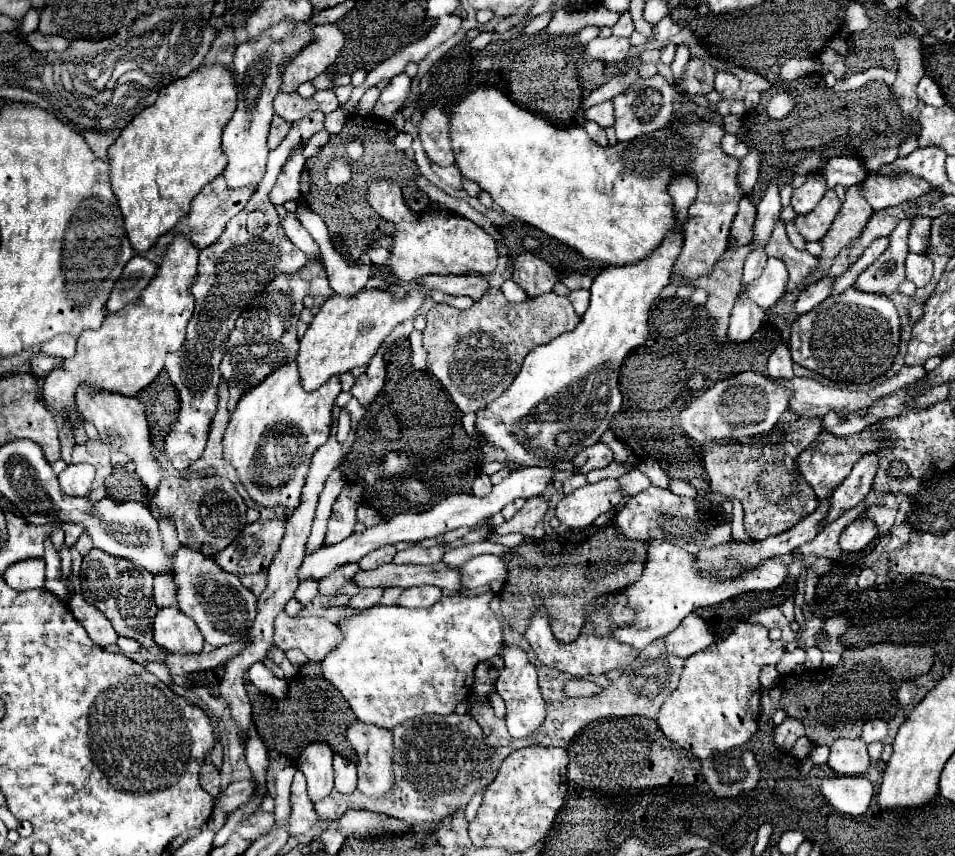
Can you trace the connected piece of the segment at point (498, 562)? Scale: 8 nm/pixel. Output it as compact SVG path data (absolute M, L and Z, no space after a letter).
M482 554L466 562L462 568L462 582L466 584L466 590L474 590L480 586L488 586L492 582L506 582L508 578L508 566L502 556L494 554Z

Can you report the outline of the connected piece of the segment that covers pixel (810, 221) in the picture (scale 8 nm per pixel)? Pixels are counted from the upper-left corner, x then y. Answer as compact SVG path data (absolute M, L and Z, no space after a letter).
M833 189L828 190L812 212L794 218L794 224L800 232L800 236L806 242L820 242L826 236L826 232L830 230L841 206L836 192Z

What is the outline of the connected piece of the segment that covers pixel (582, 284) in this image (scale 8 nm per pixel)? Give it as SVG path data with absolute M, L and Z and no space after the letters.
M568 274L562 278L562 284L568 286L568 290L578 290L578 288L590 288L592 278L588 274Z

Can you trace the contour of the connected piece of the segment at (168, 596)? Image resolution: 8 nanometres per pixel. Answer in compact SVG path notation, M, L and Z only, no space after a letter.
M164 572L164 574L156 574L154 576L154 602L156 602L158 608L178 606L174 574Z

